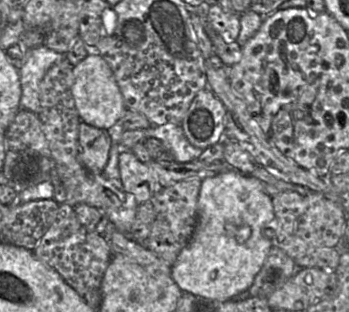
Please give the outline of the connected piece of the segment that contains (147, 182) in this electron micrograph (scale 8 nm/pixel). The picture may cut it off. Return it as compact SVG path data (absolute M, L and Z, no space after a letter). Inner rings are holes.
M122 150L118 164L122 189L132 194L139 205L151 200L160 189L148 165L141 162L132 150Z

